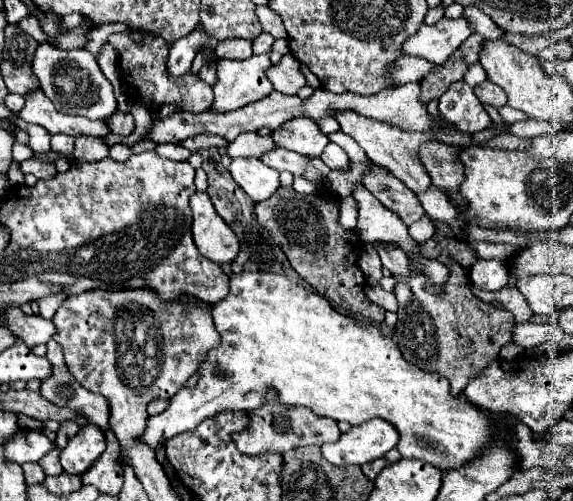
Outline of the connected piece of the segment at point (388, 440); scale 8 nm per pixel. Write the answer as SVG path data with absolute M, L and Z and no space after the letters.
M370 419L342 433L336 443L322 445L322 455L334 465L364 465L384 457L396 443L398 431L388 421Z

